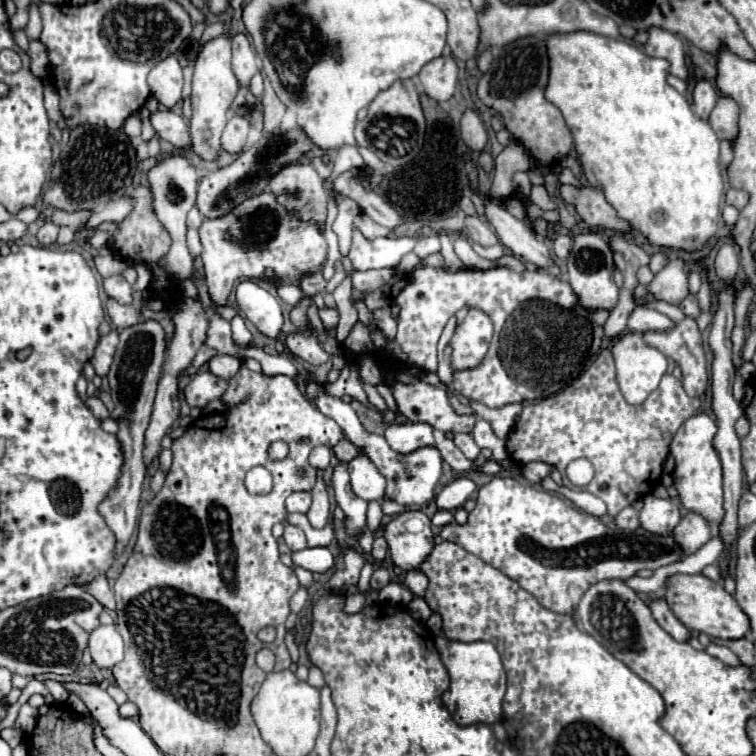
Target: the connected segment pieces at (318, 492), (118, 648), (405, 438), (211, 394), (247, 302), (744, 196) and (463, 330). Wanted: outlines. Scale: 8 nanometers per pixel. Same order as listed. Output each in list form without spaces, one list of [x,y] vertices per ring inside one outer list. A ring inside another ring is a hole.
[[[322,474],[318,476],[318,482],[312,488],[312,506],[308,510],[308,520],[314,528],[324,528],[326,522],[330,520],[330,498]]]
[[[114,624],[98,626],[90,634],[90,654],[98,668],[112,668],[124,658],[124,642]]]
[[[390,424],[384,432],[388,446],[398,454],[410,454],[424,446],[434,446],[432,426],[430,424]]]
[[[200,372],[184,388],[184,398],[186,398],[188,406],[204,408],[208,402],[218,400],[224,394],[226,386],[228,384],[224,380],[212,376],[210,372]]]
[[[244,280],[236,288],[238,306],[244,310],[246,318],[268,338],[278,338],[284,318],[278,296],[260,282]]]
[[[730,188],[730,190],[726,192],[726,204],[736,206],[738,210],[742,210],[742,208],[748,204],[748,200],[750,200],[750,196],[748,196],[748,192],[744,192],[744,190],[734,190],[734,188]]]
[[[470,308],[466,318],[456,326],[450,340],[450,366],[454,372],[476,368],[484,362],[488,344],[492,340],[492,320],[486,312]]]

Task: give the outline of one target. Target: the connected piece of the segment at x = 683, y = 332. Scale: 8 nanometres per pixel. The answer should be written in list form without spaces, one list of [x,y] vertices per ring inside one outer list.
[[[684,318],[672,330],[646,332],[644,340],[654,348],[660,348],[682,368],[682,384],[690,396],[700,398],[708,386],[706,356],[702,348],[702,336],[694,318]]]

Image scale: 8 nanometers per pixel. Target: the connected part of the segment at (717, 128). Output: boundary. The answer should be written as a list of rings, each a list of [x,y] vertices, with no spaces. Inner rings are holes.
[[[722,98],[722,102],[718,100],[708,122],[714,128],[714,132],[718,134],[718,138],[734,140],[736,132],[738,132],[738,104],[730,98]]]

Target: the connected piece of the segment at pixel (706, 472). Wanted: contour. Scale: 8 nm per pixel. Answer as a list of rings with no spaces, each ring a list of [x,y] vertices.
[[[704,412],[694,414],[674,434],[670,452],[676,460],[672,480],[678,490],[678,498],[680,498],[682,506],[688,512],[696,512],[702,518],[706,518],[710,524],[718,526],[724,520],[726,510],[724,510],[724,498],[722,498],[722,494],[724,494],[722,492],[722,466],[720,466],[718,454],[712,446],[714,434],[716,434],[716,422]]]

